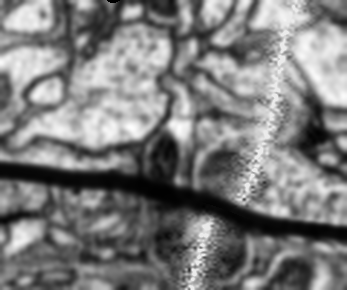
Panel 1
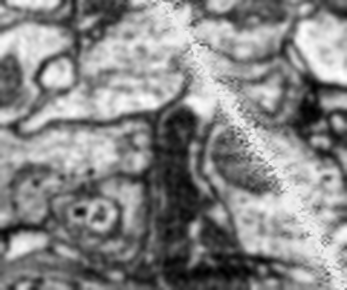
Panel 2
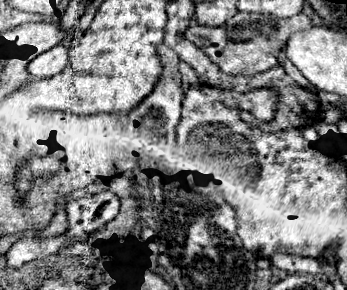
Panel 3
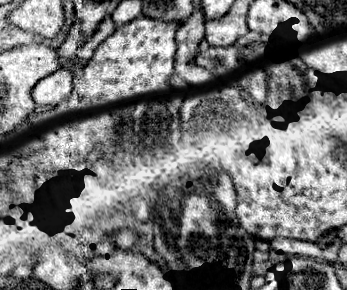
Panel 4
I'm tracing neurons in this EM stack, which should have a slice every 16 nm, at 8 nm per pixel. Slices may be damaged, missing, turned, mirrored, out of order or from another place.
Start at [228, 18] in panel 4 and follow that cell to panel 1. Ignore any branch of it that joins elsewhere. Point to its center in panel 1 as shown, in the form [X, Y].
[233, 28]

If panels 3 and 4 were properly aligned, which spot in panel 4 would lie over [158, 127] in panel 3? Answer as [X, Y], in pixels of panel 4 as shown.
[164, 110]

